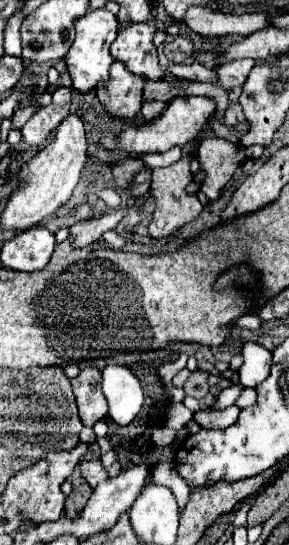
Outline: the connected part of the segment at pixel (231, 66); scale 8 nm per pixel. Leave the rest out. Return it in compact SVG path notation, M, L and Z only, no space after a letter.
M242 60L240 62L228 62L228 64L222 64L216 68L216 74L218 76L218 86L229 92L234 86L238 86L240 82L244 84L246 78L248 78L248 72L250 68L254 66L256 62L254 60Z

